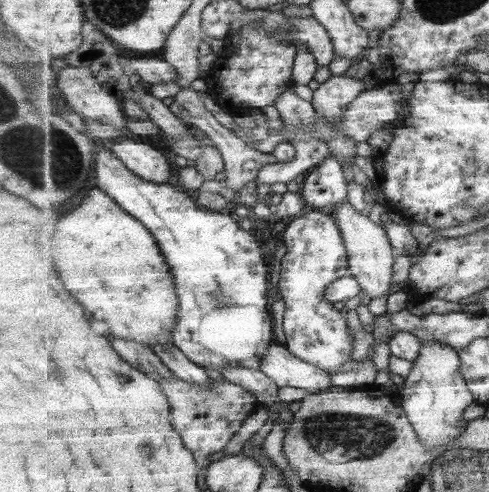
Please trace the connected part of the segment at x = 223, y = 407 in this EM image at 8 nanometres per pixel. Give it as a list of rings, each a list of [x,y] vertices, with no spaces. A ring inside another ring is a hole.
[[[174,376],[162,378],[163,390],[170,400],[172,424],[181,434],[184,443],[194,453],[200,468],[206,469],[211,463],[211,454],[222,452],[231,442],[235,432],[243,426],[243,420],[256,409],[250,392],[225,379],[224,382],[213,381],[208,388],[201,388],[196,384],[189,384],[186,380]]]

